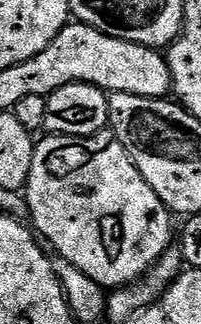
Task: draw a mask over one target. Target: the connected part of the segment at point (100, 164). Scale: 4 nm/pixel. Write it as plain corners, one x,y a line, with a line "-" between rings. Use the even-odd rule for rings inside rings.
113,131
91,137
43,138
34,146
32,171
24,190
37,236
54,248
69,268
84,271
103,290
120,289
145,277
171,246
172,214
148,187
124,151
124,143

